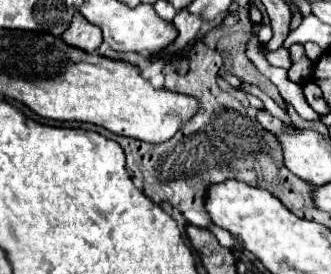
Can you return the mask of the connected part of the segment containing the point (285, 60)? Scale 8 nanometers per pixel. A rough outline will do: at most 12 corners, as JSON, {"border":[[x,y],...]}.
{"border":[[264,43],[260,51],[270,65],[290,67],[288,49],[280,47],[276,51],[268,51]]}

